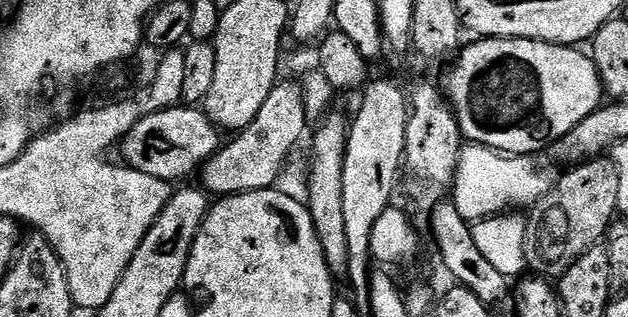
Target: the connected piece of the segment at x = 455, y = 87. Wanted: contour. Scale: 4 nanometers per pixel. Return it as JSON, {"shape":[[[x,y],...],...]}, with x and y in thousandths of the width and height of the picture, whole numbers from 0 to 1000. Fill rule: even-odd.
{"shape":[[[806,114],[760,120],[755,129],[755,139],[742,136],[726,167],[715,256],[705,265],[705,287],[728,363],[736,432],[742,445],[771,454],[799,486],[847,495],[849,479],[861,479],[868,464],[869,476],[893,432],[916,410],[928,372],[959,338],[960,281],[951,211],[944,202],[943,174],[932,167],[930,177],[924,148]]]}

